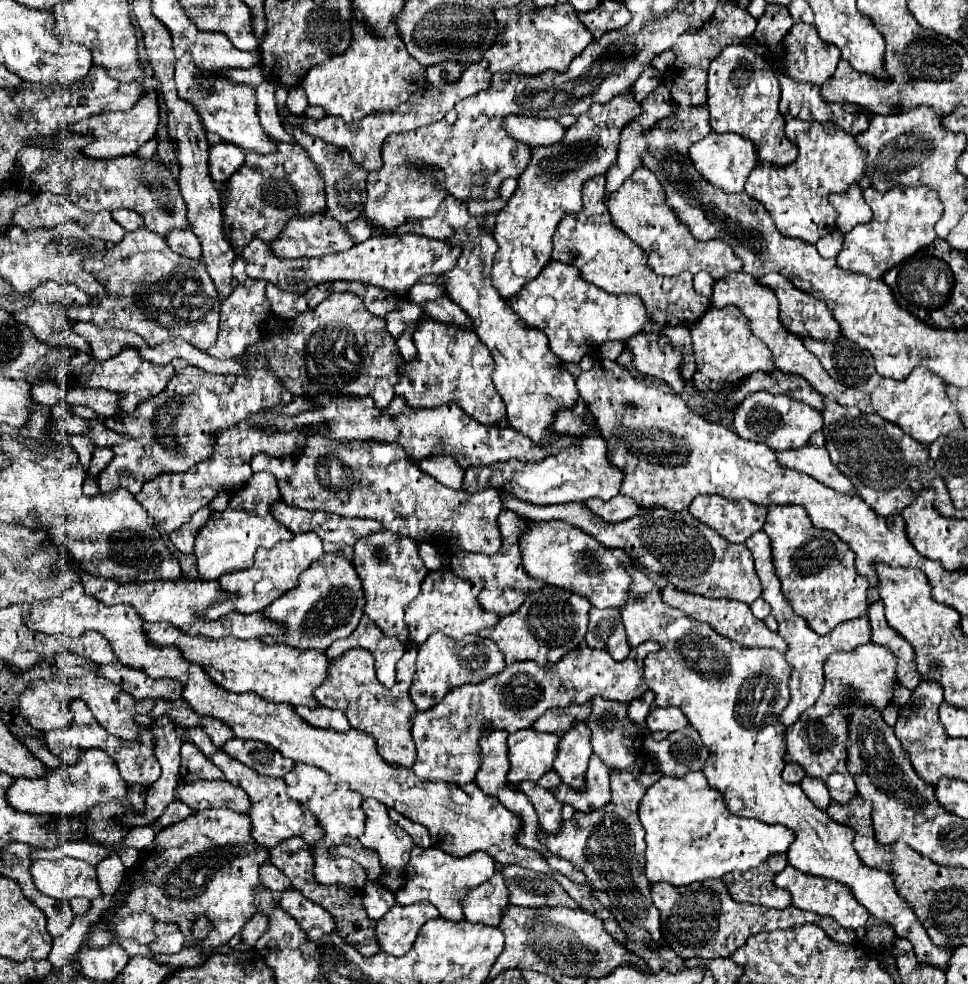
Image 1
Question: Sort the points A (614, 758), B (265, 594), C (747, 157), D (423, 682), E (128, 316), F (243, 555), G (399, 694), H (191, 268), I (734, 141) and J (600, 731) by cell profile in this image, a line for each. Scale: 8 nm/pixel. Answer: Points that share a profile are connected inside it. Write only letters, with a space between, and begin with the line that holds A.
A J
B
C I
D
E H
F
G

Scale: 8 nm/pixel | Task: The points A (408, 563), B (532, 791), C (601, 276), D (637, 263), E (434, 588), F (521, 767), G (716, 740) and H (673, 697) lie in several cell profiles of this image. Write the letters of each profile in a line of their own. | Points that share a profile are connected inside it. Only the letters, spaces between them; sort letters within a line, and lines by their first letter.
A
B
C D
E
F
G H

